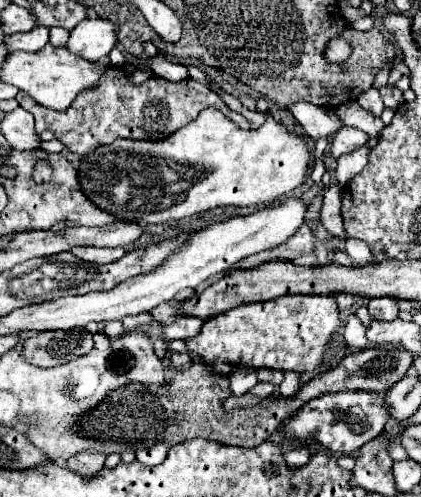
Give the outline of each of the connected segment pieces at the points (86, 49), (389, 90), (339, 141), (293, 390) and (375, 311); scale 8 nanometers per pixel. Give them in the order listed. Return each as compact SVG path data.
M86 18L72 32L66 48L86 60L100 60L116 46L118 26L102 18Z
M384 86L384 88L380 88L380 98L382 98L382 102L384 102L384 106L388 106L388 108L392 108L392 110L396 110L402 102L404 102L404 96L402 96L402 92L396 88L396 86Z
M340 128L334 134L332 146L330 146L330 156L334 160L338 160L342 154L348 154L348 152L360 148L362 144L366 144L366 134L362 130L356 130L356 128Z
M286 372L286 378L284 378L284 382L280 384L280 394L284 396L284 398L294 398L296 394L298 394L298 390L300 390L300 380L298 380L298 372Z
M392 296L372 298L368 304L370 316L376 320L396 320L398 318L398 300Z

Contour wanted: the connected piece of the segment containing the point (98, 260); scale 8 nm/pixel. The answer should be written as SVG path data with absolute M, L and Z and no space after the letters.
M80 246L80 248L72 248L70 250L76 258L90 262L90 264L108 264L108 262L116 262L120 260L126 250L124 248L94 248L94 246Z

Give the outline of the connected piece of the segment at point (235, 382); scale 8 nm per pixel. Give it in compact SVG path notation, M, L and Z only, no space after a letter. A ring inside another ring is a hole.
M238 370L238 372L230 374L230 388L236 396L246 394L256 382L258 382L256 370Z

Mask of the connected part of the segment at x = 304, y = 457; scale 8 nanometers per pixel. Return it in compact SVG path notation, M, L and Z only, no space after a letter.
M304 446L304 448L298 448L298 450L290 450L290 452L284 454L284 458L294 468L302 466L302 464L306 464L310 460L310 446Z

